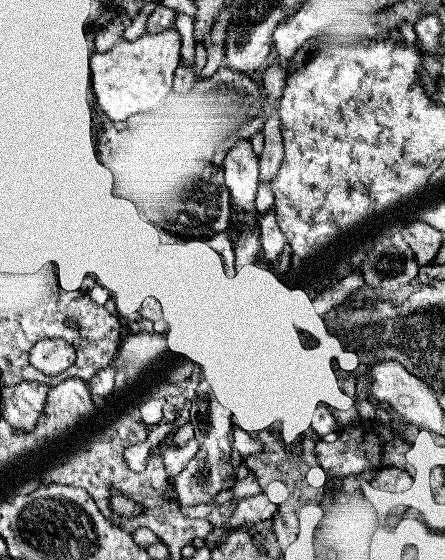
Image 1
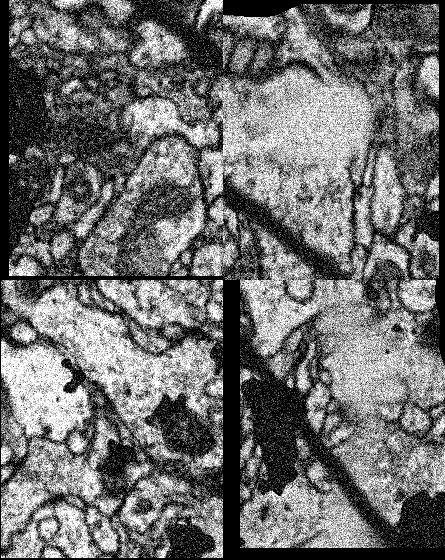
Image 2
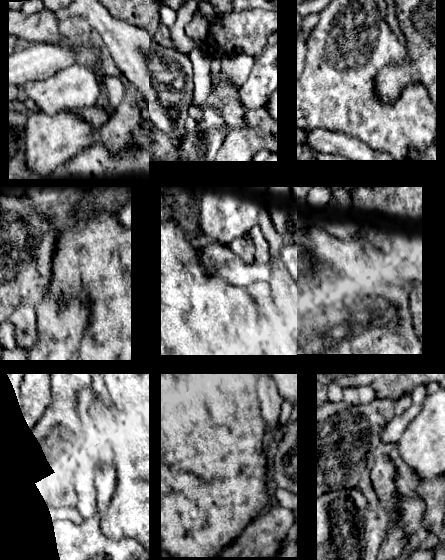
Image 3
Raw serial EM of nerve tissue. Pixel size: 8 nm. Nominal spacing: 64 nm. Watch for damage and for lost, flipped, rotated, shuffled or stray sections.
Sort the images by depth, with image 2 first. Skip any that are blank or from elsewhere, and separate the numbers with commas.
2, 1, 3

